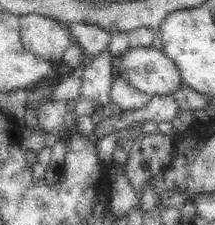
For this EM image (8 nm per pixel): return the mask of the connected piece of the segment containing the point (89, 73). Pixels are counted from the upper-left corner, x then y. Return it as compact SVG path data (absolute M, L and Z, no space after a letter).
M108 51L100 54L98 57L91 57L85 60L85 70L81 70L81 86L78 102L71 105L77 116L91 116L94 112L98 112L100 108L107 108L110 110L110 104L114 103L110 92L116 76L116 60L112 58Z

